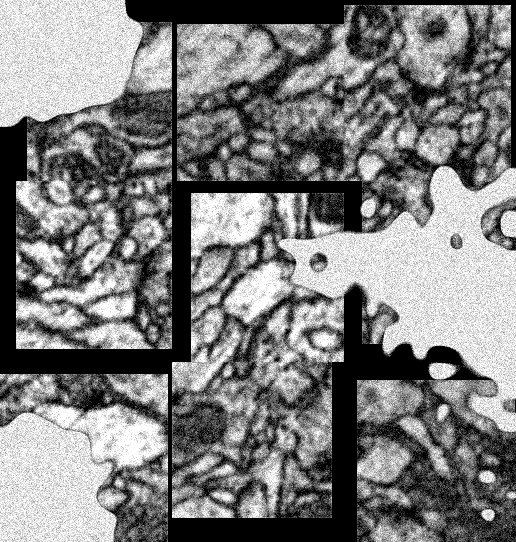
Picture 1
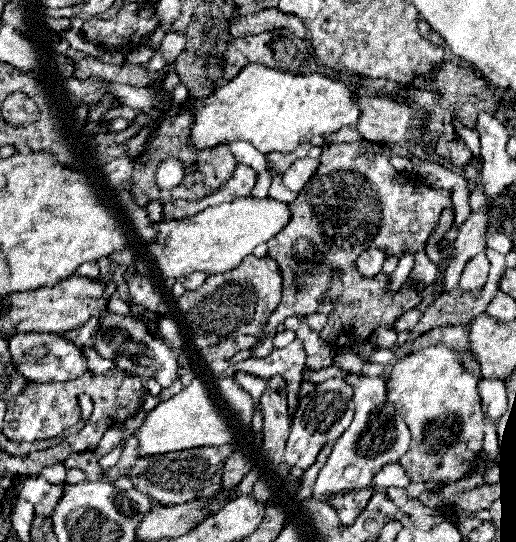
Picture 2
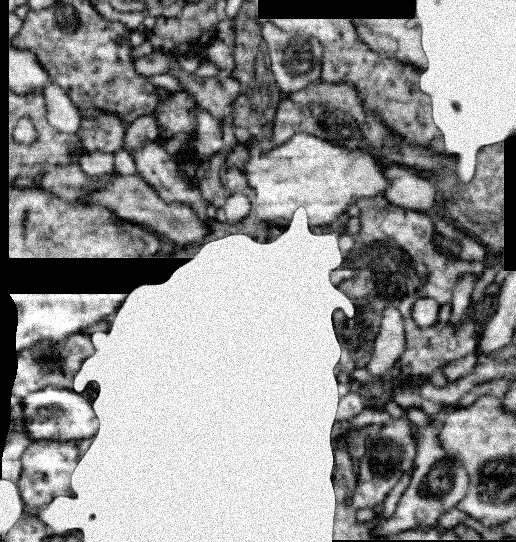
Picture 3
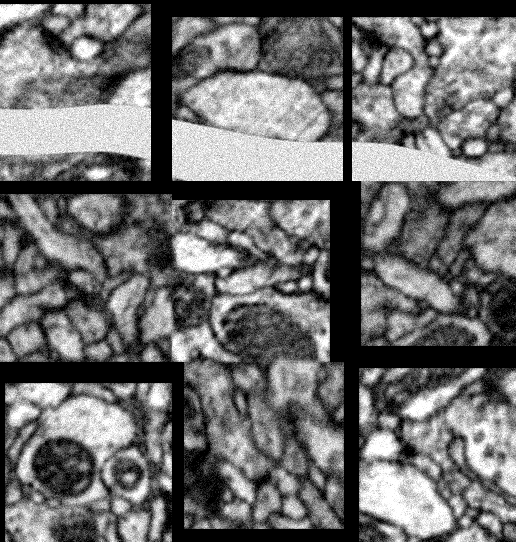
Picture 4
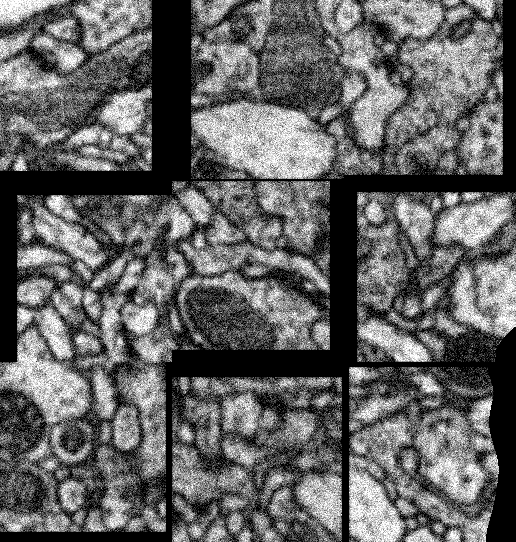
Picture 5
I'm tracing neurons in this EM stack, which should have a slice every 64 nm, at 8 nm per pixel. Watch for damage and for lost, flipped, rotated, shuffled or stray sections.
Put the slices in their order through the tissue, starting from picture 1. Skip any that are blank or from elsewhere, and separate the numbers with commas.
1, 2, 3, 4, 5

